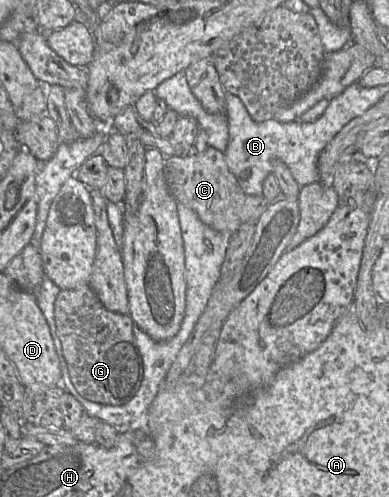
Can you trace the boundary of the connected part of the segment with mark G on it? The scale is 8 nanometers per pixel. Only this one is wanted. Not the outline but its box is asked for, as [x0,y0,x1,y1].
[54,284,144,405]

